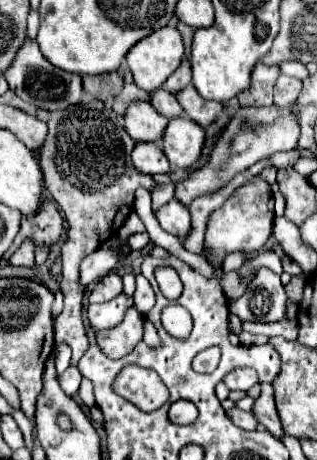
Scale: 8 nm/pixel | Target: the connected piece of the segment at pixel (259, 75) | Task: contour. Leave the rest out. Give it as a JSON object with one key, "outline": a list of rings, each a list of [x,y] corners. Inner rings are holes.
{"outline":[[[263,63],[255,65],[255,71],[251,73],[251,87],[243,91],[243,95],[237,95],[241,105],[271,105],[273,103],[273,85],[279,77],[279,67],[267,67]]]}

